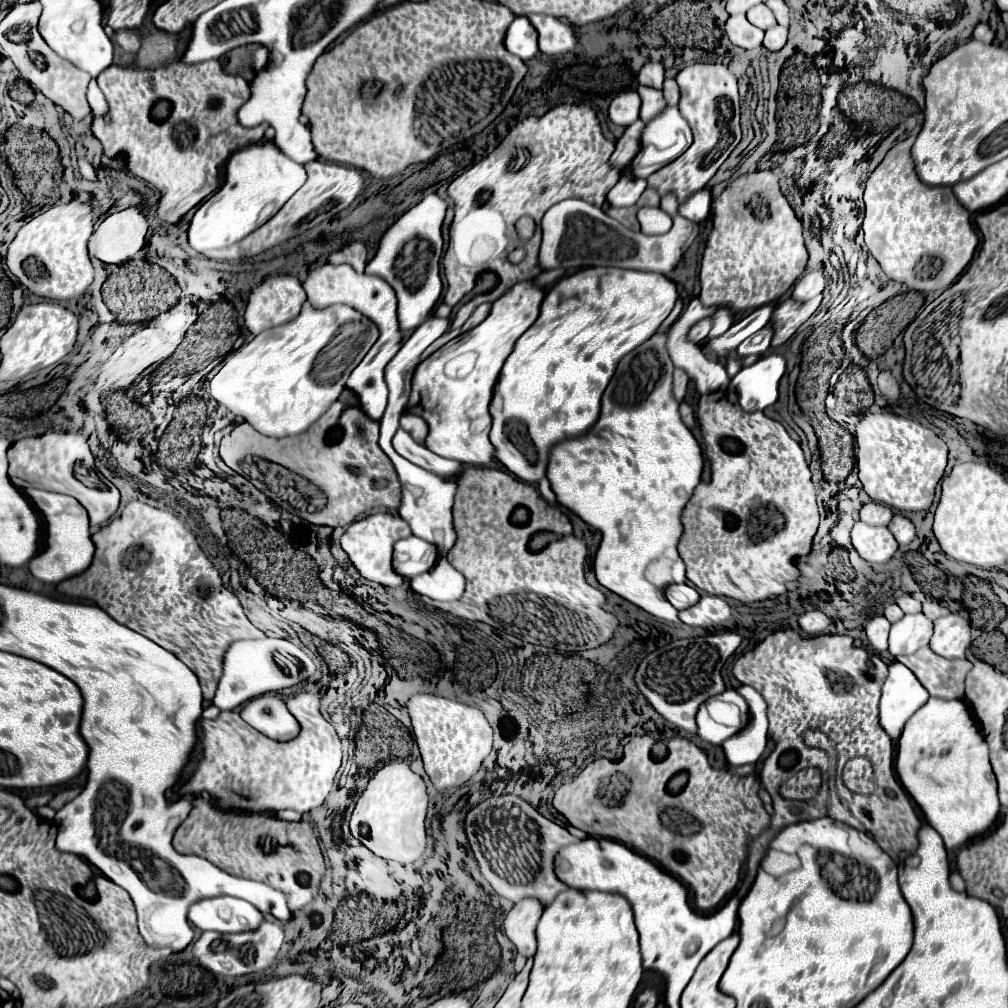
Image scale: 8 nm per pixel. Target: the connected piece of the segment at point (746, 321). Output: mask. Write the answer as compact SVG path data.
M764 305L764 307L754 309L752 313L748 313L748 315L742 317L740 321L736 321L722 337L710 341L712 351L716 351L718 357L726 357L726 353L728 353L730 349L736 349L746 337L754 335L754 333L760 331L764 325L768 325L770 315L772 315L772 309L774 309L772 305Z

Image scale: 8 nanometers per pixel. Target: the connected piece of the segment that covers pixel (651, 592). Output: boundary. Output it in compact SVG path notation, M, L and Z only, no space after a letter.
M674 319L664 321L650 341L638 345L622 357L616 367L614 377L610 379L602 395L602 415L596 425L582 437L562 441L550 449L550 461L546 477L560 505L576 513L588 525L600 529L602 541L594 557L594 573L600 585L612 593L628 599L646 613L664 619L668 623L680 623L678 611L668 603L666 597L658 597L658 589L644 579L646 565L656 557L670 557L676 565L676 581L684 583L684 563L678 555L676 543L682 535L680 515L684 505L694 493L694 487L700 483L704 455L686 429L678 413L678 401L672 395L672 361L666 353L666 331Z

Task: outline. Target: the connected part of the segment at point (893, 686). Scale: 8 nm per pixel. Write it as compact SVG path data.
M894 661L888 669L890 673L882 687L878 719L884 733L896 743L906 721L930 699L930 695L906 665Z

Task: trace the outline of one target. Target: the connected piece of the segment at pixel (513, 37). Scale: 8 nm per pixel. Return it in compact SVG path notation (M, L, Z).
M514 17L506 31L504 47L522 61L528 61L538 53L538 33L526 17Z

